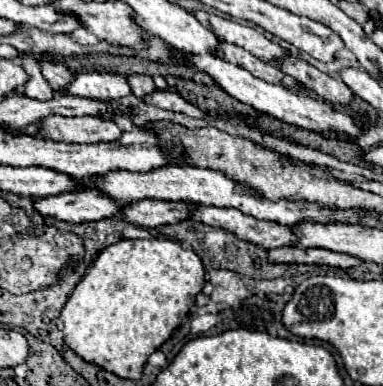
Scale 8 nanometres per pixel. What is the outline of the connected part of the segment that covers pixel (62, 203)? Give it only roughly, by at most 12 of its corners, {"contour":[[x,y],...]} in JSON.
{"contour":[[97,190],[35,198],[41,216],[93,222],[119,214]]}

